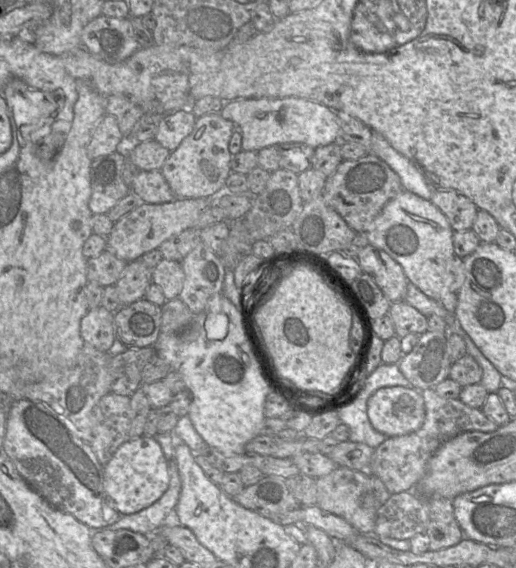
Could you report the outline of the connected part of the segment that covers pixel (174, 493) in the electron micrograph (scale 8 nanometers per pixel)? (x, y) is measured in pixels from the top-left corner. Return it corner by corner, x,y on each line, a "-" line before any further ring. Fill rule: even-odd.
175,459
168,461
170,483
162,497
150,507
130,515
123,515
107,530
127,529
143,535
156,535
162,525
173,517
181,492
181,480

